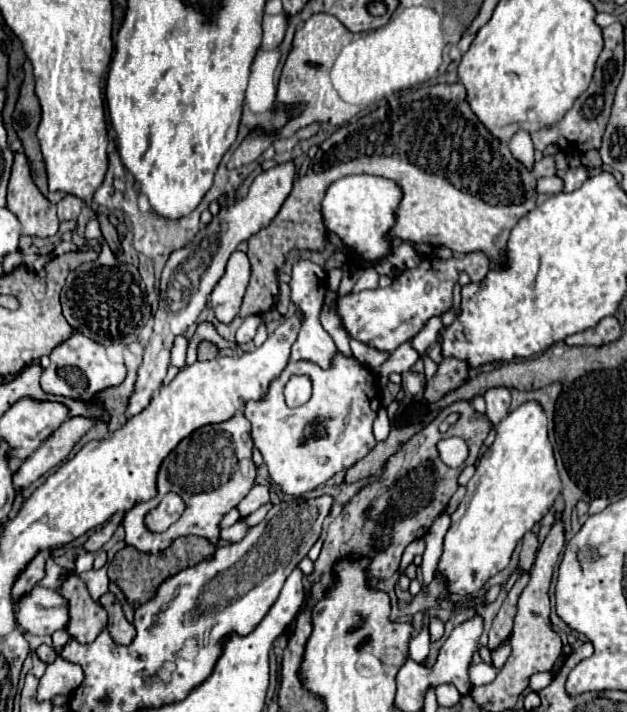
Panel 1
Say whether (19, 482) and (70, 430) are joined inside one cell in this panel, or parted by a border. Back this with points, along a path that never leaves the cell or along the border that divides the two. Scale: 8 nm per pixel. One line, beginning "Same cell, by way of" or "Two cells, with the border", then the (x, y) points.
Same cell, by way of (44, 449)

